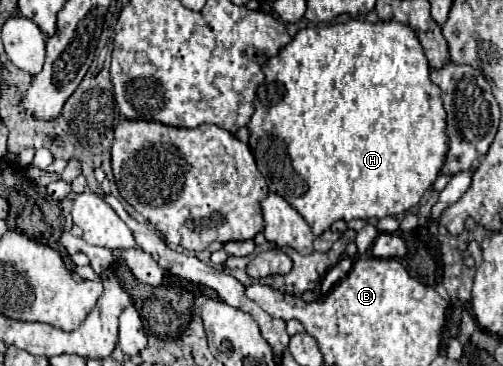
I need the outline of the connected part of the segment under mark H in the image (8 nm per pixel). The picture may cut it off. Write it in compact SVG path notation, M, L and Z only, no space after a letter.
M348 20L344 24L320 24L320 26L308 26L302 28L294 40L284 46L278 56L264 60L264 84L256 90L256 104L254 114L248 122L250 128L250 140L248 146L256 158L260 174L266 178L270 192L280 194L284 200L288 200L300 216L308 222L314 236L320 236L326 232L332 222L336 220L354 220L354 218L384 218L384 216L400 216L414 208L424 192L436 182L442 164L446 162L446 148L448 148L448 136L446 136L446 110L442 108L442 92L440 88L430 80L428 76L430 66L424 56L424 50L414 34L414 30L402 22L388 20L388 22L362 22L362 20Z

